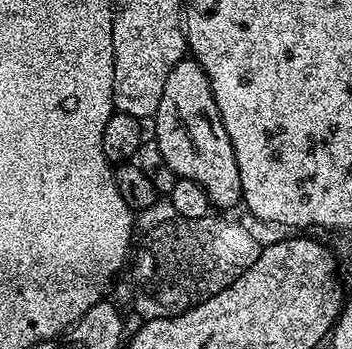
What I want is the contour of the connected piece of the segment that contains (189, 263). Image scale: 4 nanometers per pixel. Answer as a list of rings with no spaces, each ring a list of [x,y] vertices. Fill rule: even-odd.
[[[213,214],[203,219],[170,217],[167,223],[156,224],[143,237],[142,244],[140,239],[132,255],[134,311],[139,320],[182,315],[198,304],[198,295],[206,299],[212,297],[252,269],[258,259],[260,243],[240,224],[214,218]]]

